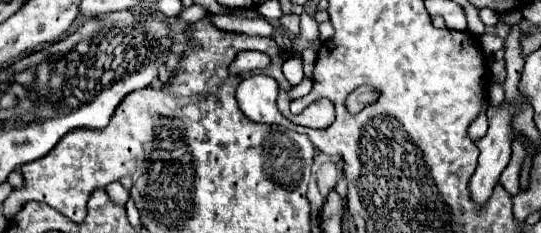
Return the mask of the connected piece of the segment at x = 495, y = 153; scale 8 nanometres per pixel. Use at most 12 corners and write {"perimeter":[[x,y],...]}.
{"perimeter":[[488,108],[488,134],[470,196],[478,208],[488,202],[510,162],[510,132],[516,108]]}

